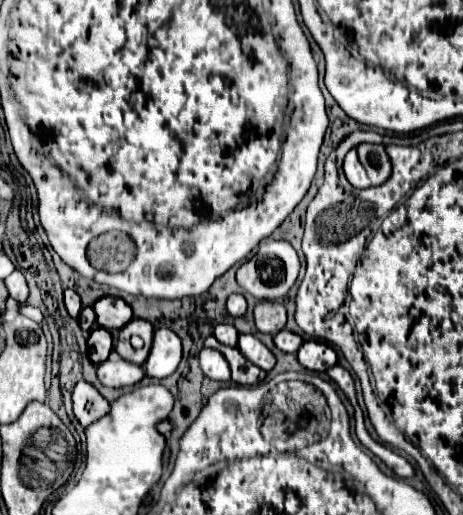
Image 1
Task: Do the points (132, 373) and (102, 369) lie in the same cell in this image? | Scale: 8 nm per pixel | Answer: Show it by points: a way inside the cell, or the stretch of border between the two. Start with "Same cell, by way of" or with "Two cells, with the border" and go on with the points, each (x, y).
Same cell, by way of (117, 375)

